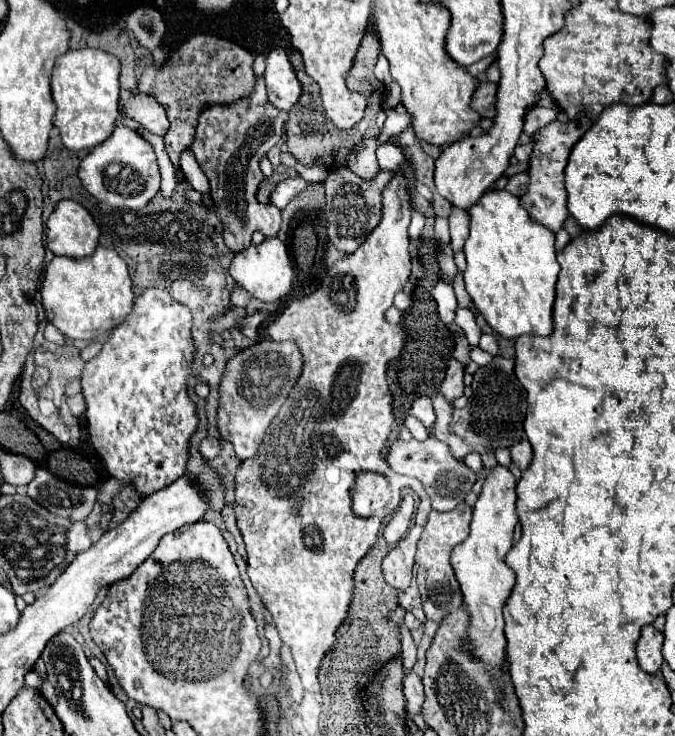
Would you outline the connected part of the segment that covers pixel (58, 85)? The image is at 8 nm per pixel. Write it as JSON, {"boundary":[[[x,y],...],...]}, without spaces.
{"boundary":[[[76,49],[56,59],[52,69],[52,99],[56,103],[54,125],[60,131],[62,143],[70,151],[92,149],[104,143],[116,125],[120,115],[120,61],[100,49]]]}

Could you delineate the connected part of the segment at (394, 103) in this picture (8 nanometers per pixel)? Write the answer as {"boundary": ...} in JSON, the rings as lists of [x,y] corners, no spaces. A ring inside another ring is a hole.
{"boundary":[[[396,83],[390,84],[390,93],[385,93],[383,108],[396,108],[401,104],[401,90]]]}

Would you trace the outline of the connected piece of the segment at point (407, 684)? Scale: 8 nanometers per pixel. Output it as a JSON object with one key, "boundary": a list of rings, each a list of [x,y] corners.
{"boundary":[[[410,671],[404,679],[404,695],[406,695],[406,709],[410,715],[422,713],[422,703],[424,703],[424,685],[422,679]]]}

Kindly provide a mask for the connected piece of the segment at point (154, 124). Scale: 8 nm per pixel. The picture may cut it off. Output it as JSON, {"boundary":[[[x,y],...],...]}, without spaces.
{"boundary":[[[128,93],[120,99],[120,111],[150,133],[164,137],[164,133],[168,131],[166,109],[156,101],[156,97],[148,93]]]}

